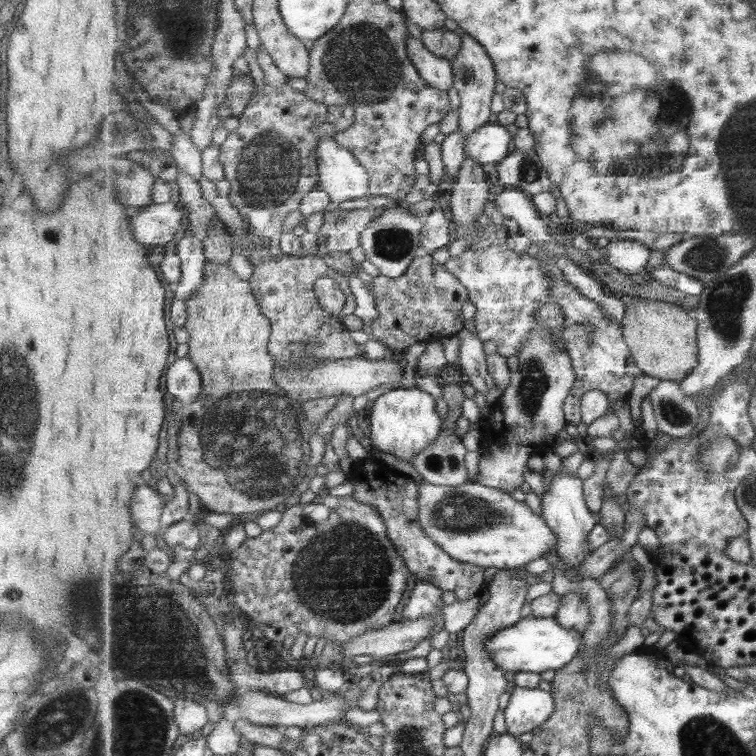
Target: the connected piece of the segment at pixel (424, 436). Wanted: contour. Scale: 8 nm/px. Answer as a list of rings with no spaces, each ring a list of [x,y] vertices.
[[[416,386],[391,389],[375,401],[370,411],[370,432],[373,449],[392,454],[411,463],[412,458],[433,446],[445,430],[437,412],[435,398]]]

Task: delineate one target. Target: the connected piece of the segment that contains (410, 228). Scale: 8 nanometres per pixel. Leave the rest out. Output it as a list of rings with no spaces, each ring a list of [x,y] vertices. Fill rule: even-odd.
[[[395,207],[385,210],[362,230],[360,246],[364,249],[366,260],[374,265],[380,275],[390,278],[403,277],[411,263],[420,255],[425,225],[425,217],[415,216],[405,208]]]

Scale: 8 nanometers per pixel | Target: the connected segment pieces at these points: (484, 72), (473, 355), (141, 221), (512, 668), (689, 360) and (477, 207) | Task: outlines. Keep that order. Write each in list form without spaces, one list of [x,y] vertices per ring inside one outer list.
[[[470,34],[462,35],[462,49],[452,60],[454,67],[454,87],[460,97],[460,128],[463,138],[469,140],[469,135],[475,133],[480,126],[489,123],[491,116],[491,100],[495,96],[498,72],[495,63],[487,49]]]
[[[467,329],[458,333],[458,337],[461,339],[459,362],[463,377],[471,375],[489,378],[488,356],[483,350],[483,341]]]
[[[151,204],[145,206],[137,216],[131,217],[131,226],[136,241],[148,248],[169,244],[181,228],[181,220],[185,209],[177,208],[177,204]]]
[[[527,616],[517,622],[515,626],[509,626],[507,630],[499,630],[499,633],[491,636],[487,642],[487,651],[489,651],[491,659],[504,671],[541,674],[545,670],[558,671],[579,659],[583,640],[584,634],[575,631],[575,629],[567,630],[561,627],[555,617],[534,618]]]
[[[629,296],[624,302],[624,338],[644,374],[660,381],[684,381],[699,364],[698,319],[694,313],[682,305],[638,296]]]
[[[465,154],[465,161],[458,174],[455,188],[452,189],[451,209],[453,210],[453,225],[454,228],[461,226],[471,227],[477,222],[477,218],[485,214],[485,205],[491,199],[490,191],[493,189],[487,181],[487,175],[481,168],[481,163],[469,159]]]

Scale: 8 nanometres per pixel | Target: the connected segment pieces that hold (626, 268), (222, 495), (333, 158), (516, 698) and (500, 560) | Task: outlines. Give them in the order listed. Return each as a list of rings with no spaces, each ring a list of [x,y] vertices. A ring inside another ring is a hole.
[[[613,238],[605,247],[608,252],[605,260],[625,274],[644,272],[651,256],[650,247],[634,240]]]
[[[208,262],[208,264],[212,267],[211,270],[205,270],[206,276],[203,286],[185,302],[187,319],[184,326],[189,334],[189,353],[187,356],[191,357],[199,367],[204,387],[201,396],[193,404],[188,405],[187,411],[182,415],[180,424],[178,424],[181,428],[178,452],[180,470],[184,481],[193,489],[207,511],[229,513],[233,516],[287,509],[298,504],[299,501],[299,493],[295,491],[295,488],[297,488],[297,484],[301,484],[305,480],[304,469],[312,453],[310,447],[312,433],[310,431],[313,427],[307,423],[304,411],[301,410],[301,403],[292,401],[289,396],[284,394],[284,390],[276,385],[276,358],[268,349],[272,335],[272,324],[270,318],[263,314],[258,298],[253,294],[251,281],[241,280],[229,265],[211,264],[211,262]]]
[[[335,138],[319,142],[320,185],[331,201],[341,202],[365,199],[370,194],[371,178],[358,159]]]
[[[516,686],[510,696],[510,703],[505,708],[508,732],[518,737],[525,732],[534,731],[549,720],[555,707],[551,692]]]
[[[422,480],[419,485],[419,522],[425,534],[459,562],[476,564],[481,568],[493,566],[498,569],[521,569],[531,560],[545,558],[551,548],[556,550],[556,534],[543,515],[538,516],[527,504],[515,500],[507,491],[491,488],[477,481],[459,486],[441,486]]]

